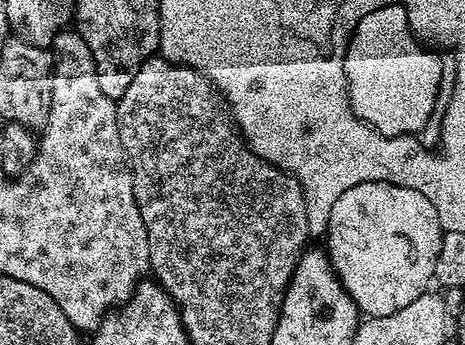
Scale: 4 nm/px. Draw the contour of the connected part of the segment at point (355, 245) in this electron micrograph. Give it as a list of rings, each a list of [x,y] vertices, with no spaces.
[[[365,182],[345,190],[333,204],[327,219],[325,251],[346,292],[366,317],[384,317],[416,301],[434,281],[435,262],[444,231],[436,207],[425,194],[396,184]]]

